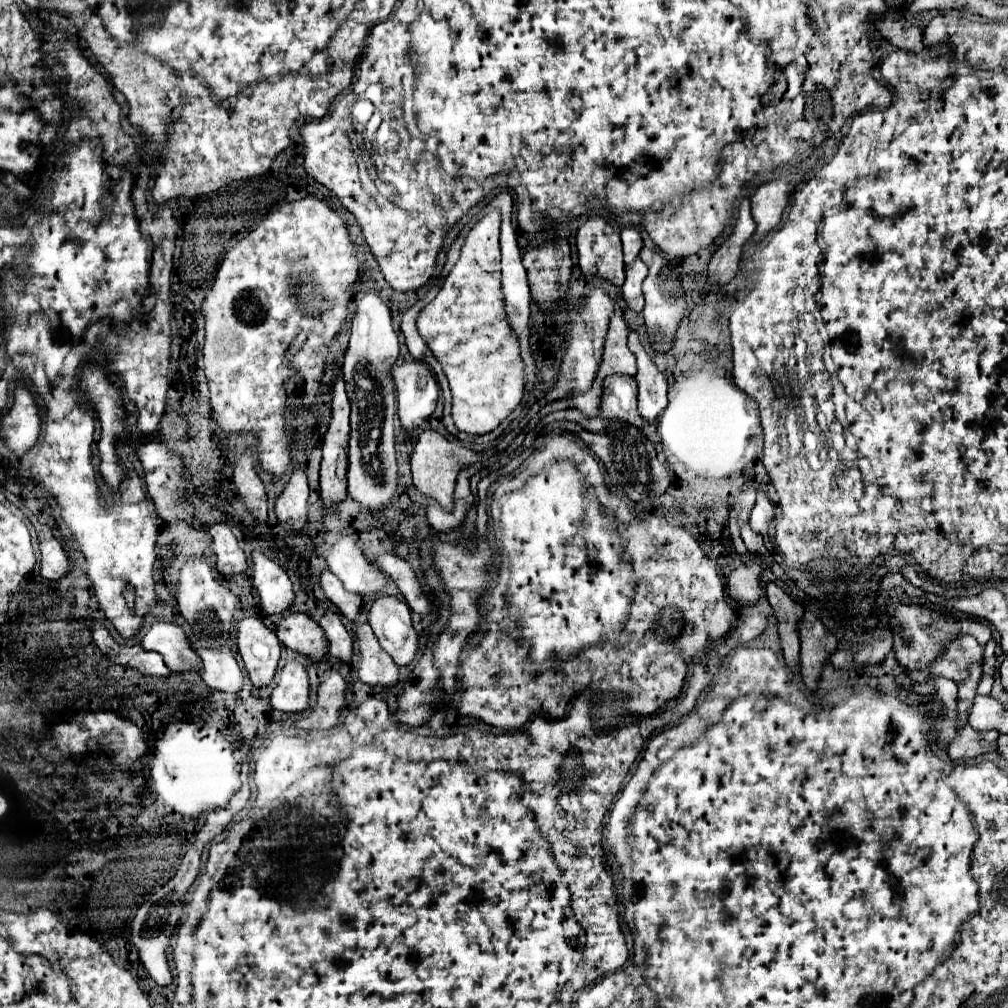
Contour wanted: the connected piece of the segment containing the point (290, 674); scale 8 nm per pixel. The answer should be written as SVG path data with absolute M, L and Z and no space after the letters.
M289 661L279 675L279 683L271 693L271 707L285 713L305 711L309 705L309 677L299 661Z

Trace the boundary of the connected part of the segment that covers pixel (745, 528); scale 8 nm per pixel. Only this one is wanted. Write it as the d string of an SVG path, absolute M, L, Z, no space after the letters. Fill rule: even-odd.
M749 523L741 525L741 537L745 541L745 547L749 553L759 553L759 555L765 555L765 545L763 545L763 539L757 531L753 531L749 527Z

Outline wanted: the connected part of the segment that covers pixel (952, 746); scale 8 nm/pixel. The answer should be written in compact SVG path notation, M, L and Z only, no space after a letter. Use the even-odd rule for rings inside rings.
M965 725L957 731L957 737L949 743L947 753L949 757L955 759L969 759L969 757L977 757L977 755L985 755L995 751L997 745L997 731L985 731L985 733L977 733L973 727Z

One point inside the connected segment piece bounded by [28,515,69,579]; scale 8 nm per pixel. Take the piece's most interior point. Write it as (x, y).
(53, 564)

